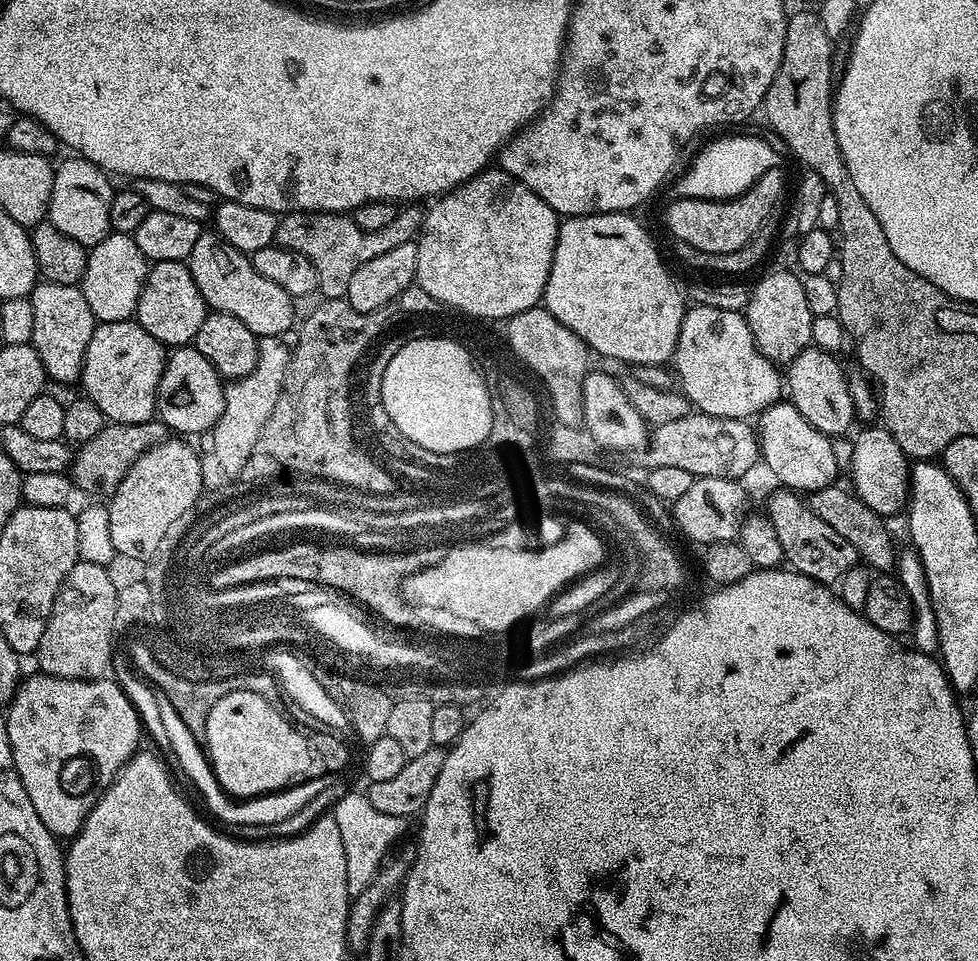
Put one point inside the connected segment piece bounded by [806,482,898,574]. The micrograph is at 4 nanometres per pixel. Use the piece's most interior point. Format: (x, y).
(840, 508)

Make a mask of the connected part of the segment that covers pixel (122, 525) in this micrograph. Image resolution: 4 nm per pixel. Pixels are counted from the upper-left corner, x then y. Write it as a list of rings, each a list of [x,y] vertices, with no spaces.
[[[169,438],[161,444],[155,444],[149,452],[143,452],[130,466],[126,478],[116,491],[111,493],[106,507],[110,518],[110,542],[114,542],[114,550],[117,557],[125,556],[128,560],[148,560],[160,548],[164,535],[179,522],[188,516],[187,509],[198,500],[200,494],[205,491],[205,484],[201,477],[201,453],[196,453],[184,438]]]

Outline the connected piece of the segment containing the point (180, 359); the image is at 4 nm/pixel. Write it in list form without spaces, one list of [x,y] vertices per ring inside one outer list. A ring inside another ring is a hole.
[[[173,347],[167,353],[162,378],[158,382],[156,416],[173,433],[188,438],[192,438],[195,432],[211,433],[222,416],[225,385],[216,367],[196,347]]]

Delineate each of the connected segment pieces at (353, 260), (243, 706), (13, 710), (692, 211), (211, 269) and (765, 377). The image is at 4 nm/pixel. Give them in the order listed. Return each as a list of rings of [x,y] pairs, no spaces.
[[[404,206],[397,211],[390,226],[364,232],[352,221],[351,215],[342,212],[294,211],[279,217],[275,243],[298,254],[306,254],[306,258],[314,262],[320,283],[318,292],[324,300],[343,300],[350,290],[350,278],[354,278],[354,270],[370,262],[370,258],[378,258],[378,254],[386,254],[397,246],[413,243],[420,235],[425,215],[423,207]]]
[[[237,690],[226,694],[214,702],[214,710],[206,718],[206,726],[202,733],[203,743],[206,745],[206,755],[211,763],[218,782],[224,791],[237,798],[251,798],[281,791],[297,782],[303,781],[313,771],[308,737],[300,733],[285,713],[275,703],[272,704],[257,690]]]
[[[47,674],[25,675],[20,681],[20,689],[16,691],[16,697],[12,703],[7,705],[6,719],[8,722],[8,737],[10,738],[10,750],[14,758],[14,766],[18,770],[18,778],[22,778],[22,786],[26,786],[26,794],[30,794],[30,803],[34,806],[38,818],[42,818],[42,826],[50,830],[57,838],[71,838],[80,831],[84,825],[84,819],[90,814],[104,789],[109,788],[117,774],[124,769],[131,756],[135,756],[141,747],[142,725],[130,698],[120,689],[119,684],[112,678],[101,678],[98,680],[68,680],[65,676],[50,676]]]
[[[777,166],[766,170],[754,186],[731,200],[703,200],[689,196],[673,199],[673,204],[664,212],[664,224],[672,235],[671,239],[686,242],[686,246],[694,246],[694,250],[702,250],[706,254],[730,254],[730,250],[746,246],[746,242],[750,242],[750,238],[754,238],[754,234],[758,234],[758,230],[773,215],[772,211],[784,192],[782,169]]]
[[[201,231],[198,242],[194,242],[194,250],[190,250],[186,263],[190,274],[194,274],[194,282],[198,282],[198,290],[209,309],[213,312],[234,314],[234,318],[238,318],[238,322],[243,322],[257,338],[283,337],[286,334],[284,332],[291,330],[292,323],[294,323],[293,328],[297,323],[296,308],[292,305],[295,304],[293,296],[286,294],[286,290],[282,290],[282,286],[262,278],[262,274],[258,274],[258,270],[254,270],[249,253],[240,252],[230,242],[217,235],[215,231]]]
[[[698,304],[685,311],[682,330],[678,334],[674,372],[678,377],[679,391],[687,396],[689,405],[695,411],[722,418],[748,420],[759,417],[782,396],[781,369],[760,353],[759,346],[754,342],[754,334],[750,334],[748,321],[739,312],[718,310],[714,306]]]

